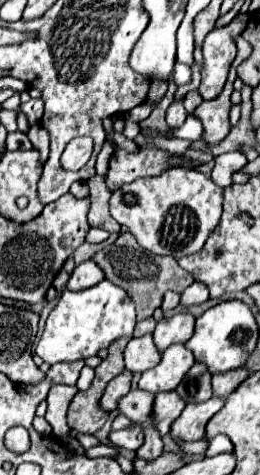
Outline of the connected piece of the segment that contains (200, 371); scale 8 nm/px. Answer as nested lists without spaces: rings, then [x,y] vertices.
[[[196,362],[190,368],[190,372],[186,374],[186,378],[180,382],[176,392],[186,404],[190,404],[190,402],[206,402],[212,396],[210,374],[208,374],[206,366]]]

